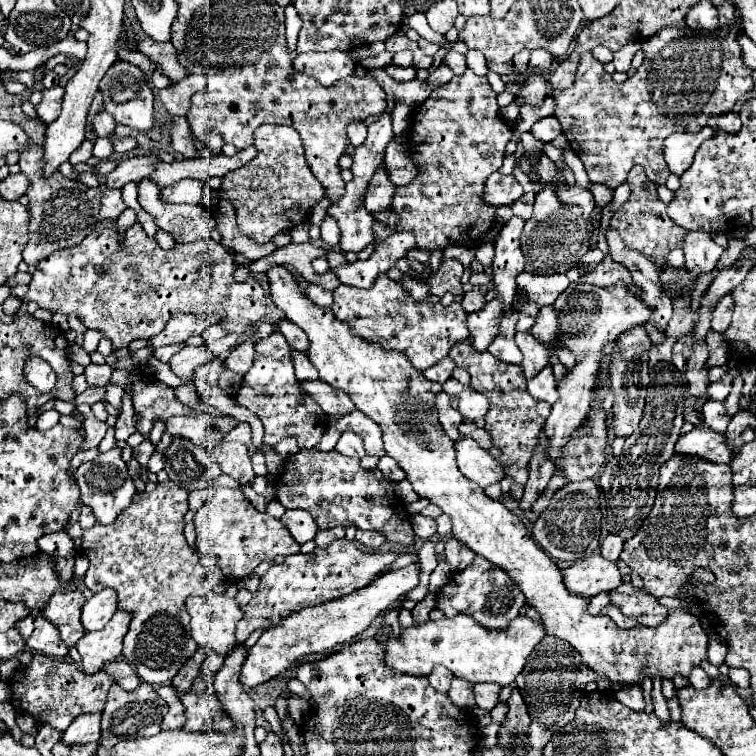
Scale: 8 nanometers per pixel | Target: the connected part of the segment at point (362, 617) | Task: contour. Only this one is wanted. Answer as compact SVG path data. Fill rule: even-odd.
M412 563L408 567L384 573L358 593L350 593L346 597L340 597L338 601L328 601L318 607L292 613L290 617L286 617L286 621L280 621L274 629L266 629L262 637L256 641L256 645L248 649L248 657L240 671L240 683L244 687L262 685L278 677L282 671L286 671L292 663L296 663L304 655L322 653L326 649L334 649L336 645L348 643L352 637L368 629L374 619L378 619L382 613L394 607L404 593L412 591L418 585L418 575L420 575L418 565Z

